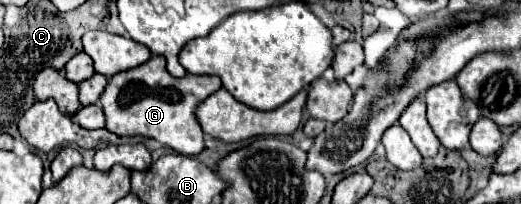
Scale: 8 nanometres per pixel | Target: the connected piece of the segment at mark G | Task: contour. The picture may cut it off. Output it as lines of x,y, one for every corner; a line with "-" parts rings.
153,56
145,64
115,74
101,94
107,130
117,136
145,136
155,138
163,146
197,156
203,150
203,130
195,122
195,108
213,92
221,88
219,76
183,76
173,78
165,70
165,58

